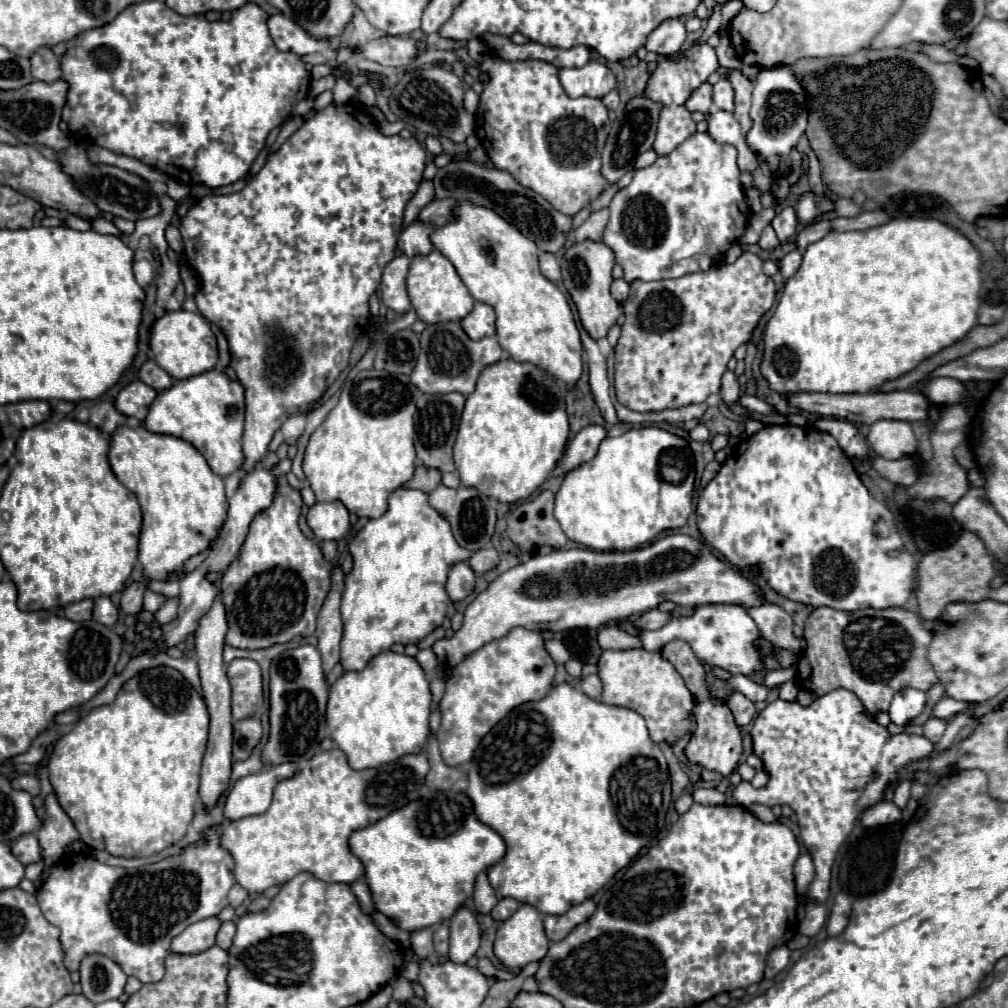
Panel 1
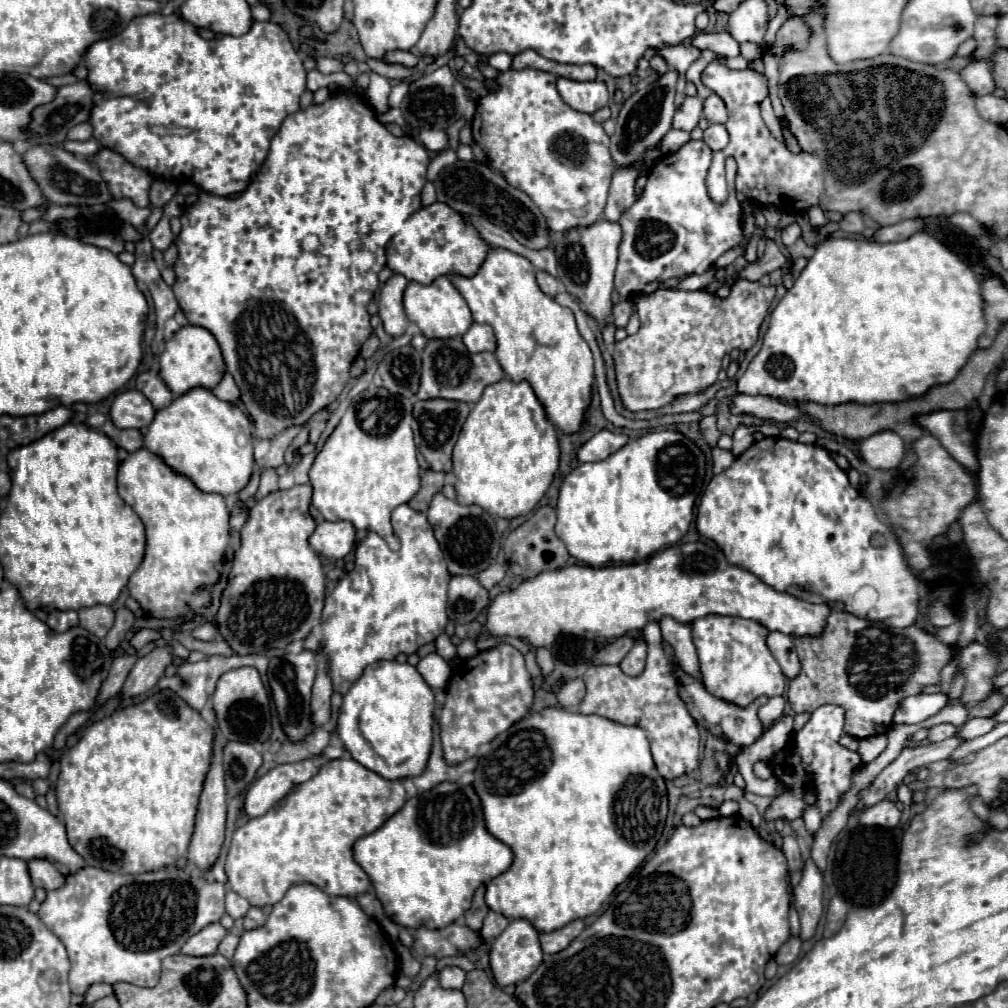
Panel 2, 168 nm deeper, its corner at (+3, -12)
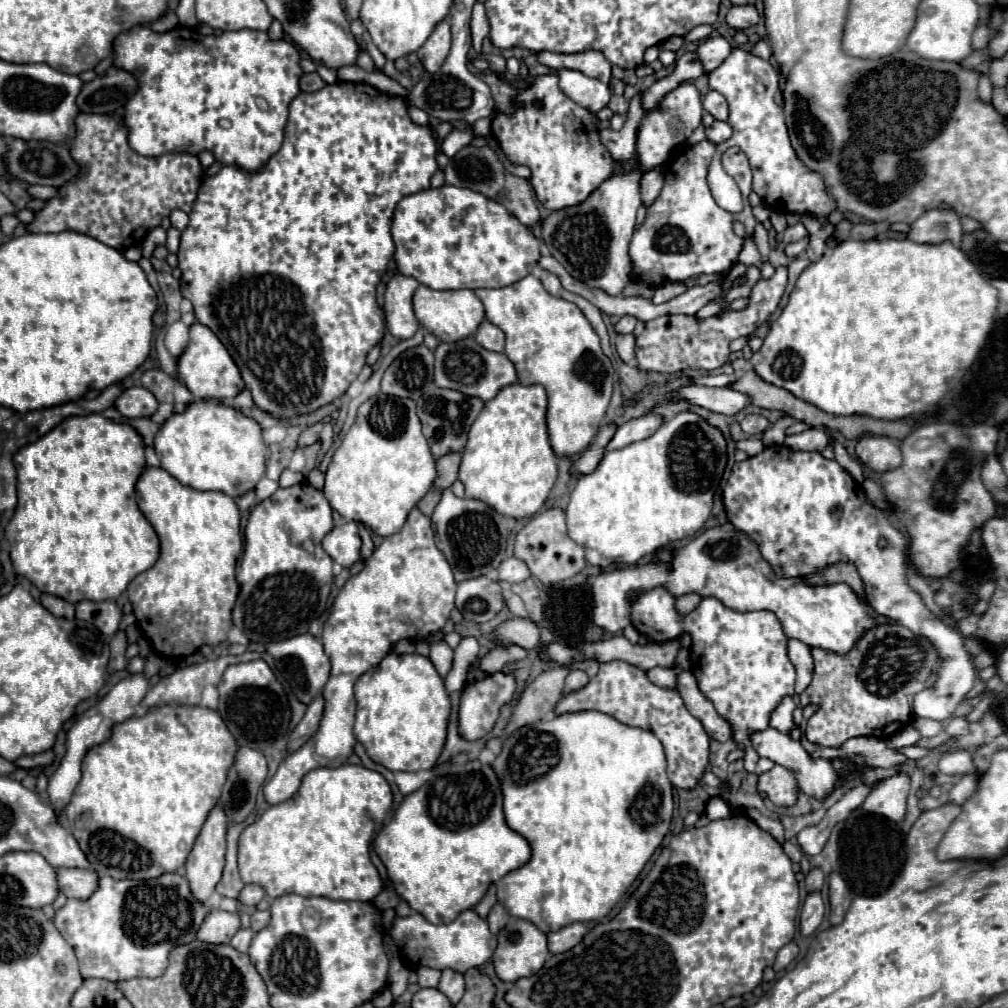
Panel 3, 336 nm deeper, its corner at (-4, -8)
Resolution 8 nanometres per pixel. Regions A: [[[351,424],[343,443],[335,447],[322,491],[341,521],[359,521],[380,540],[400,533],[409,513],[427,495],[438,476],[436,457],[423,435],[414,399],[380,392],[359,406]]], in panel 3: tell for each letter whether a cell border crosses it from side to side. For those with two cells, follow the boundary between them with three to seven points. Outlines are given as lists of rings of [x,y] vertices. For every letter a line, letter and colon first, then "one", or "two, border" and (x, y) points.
A: one

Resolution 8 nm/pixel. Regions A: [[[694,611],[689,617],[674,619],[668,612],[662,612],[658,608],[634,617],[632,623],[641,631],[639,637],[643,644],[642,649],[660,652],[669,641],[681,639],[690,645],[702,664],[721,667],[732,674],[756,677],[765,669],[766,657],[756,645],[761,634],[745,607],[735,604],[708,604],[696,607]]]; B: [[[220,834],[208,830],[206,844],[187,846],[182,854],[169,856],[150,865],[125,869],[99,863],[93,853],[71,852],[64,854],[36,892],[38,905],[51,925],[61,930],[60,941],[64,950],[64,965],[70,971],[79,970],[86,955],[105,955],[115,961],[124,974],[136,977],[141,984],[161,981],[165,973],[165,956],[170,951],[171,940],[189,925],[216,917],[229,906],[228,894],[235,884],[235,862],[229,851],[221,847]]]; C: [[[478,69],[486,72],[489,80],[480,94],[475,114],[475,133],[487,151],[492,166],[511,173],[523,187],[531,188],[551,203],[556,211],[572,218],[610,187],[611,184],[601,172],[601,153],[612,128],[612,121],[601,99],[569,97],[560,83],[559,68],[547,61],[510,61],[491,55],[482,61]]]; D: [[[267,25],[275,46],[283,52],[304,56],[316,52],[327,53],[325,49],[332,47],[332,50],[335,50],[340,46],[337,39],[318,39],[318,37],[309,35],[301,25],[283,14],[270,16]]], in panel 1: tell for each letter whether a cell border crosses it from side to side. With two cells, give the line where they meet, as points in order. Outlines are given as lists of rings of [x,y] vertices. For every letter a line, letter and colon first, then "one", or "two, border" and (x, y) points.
A: two, border (670, 617), (659, 628), (643, 630), (641, 632)
B: one
C: one
D: one

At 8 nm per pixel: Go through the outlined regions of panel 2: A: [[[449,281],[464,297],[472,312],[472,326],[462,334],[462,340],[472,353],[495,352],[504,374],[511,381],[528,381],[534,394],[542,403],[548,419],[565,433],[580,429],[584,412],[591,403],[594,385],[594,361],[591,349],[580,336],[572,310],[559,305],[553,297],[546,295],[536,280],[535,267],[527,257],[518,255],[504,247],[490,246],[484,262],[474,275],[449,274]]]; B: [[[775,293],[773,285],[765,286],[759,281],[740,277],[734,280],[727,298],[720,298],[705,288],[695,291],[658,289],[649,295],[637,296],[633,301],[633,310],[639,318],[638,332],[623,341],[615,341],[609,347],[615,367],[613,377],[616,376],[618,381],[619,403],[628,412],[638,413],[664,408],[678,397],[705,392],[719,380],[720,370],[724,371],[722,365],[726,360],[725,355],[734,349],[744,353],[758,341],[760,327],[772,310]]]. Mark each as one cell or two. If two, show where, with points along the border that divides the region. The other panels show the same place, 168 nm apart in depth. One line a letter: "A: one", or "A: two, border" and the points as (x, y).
A: two, border (473, 322), (486, 323), (493, 330), (496, 344), (495, 351)
B: one

